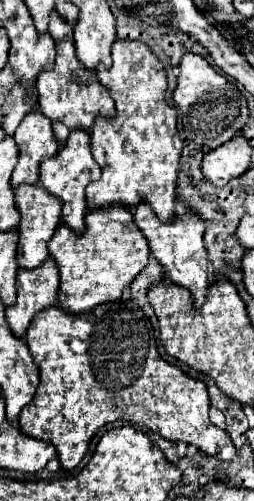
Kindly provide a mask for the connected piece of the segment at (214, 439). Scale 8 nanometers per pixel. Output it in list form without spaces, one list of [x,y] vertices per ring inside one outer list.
[[[126,296],[116,302],[108,302],[108,306],[98,306],[92,314],[80,314],[80,318],[72,318],[52,306],[32,320],[26,332],[26,344],[34,364],[40,368],[40,386],[34,400],[20,412],[18,426],[22,434],[50,442],[56,448],[64,470],[74,470],[84,458],[92,436],[102,426],[116,420],[148,428],[170,442],[192,444],[220,462],[228,462],[236,456],[228,432],[214,426],[208,418],[210,402],[204,382],[186,376],[178,366],[172,366],[160,358],[152,324]]]

